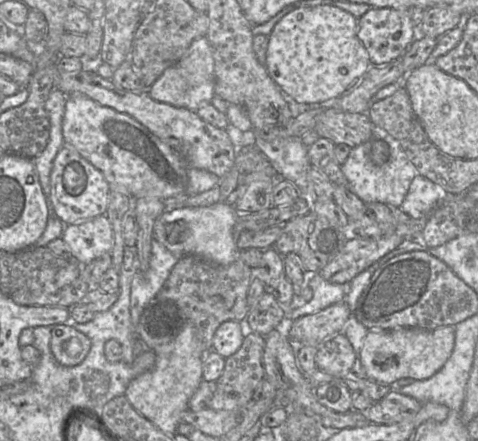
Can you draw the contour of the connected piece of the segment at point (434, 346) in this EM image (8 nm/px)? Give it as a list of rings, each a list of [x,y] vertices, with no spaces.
[[[440,326],[429,330],[367,330],[359,358],[367,378],[390,385],[402,378],[423,380],[431,377],[445,364],[453,346],[453,326]]]

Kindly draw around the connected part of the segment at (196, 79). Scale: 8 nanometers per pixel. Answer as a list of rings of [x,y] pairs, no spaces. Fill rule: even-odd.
[[[206,36],[194,40],[182,58],[167,68],[148,89],[149,96],[156,102],[196,111],[209,104],[214,96],[215,75],[212,49]]]

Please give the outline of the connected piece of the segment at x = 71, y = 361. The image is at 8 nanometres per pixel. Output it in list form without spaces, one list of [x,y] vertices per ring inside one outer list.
[[[65,324],[51,327],[50,350],[60,365],[79,365],[88,355],[90,348],[90,339],[74,327]]]

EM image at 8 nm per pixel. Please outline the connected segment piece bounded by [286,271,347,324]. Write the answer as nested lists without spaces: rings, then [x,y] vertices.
[[[304,271],[302,287],[312,289],[312,298],[308,303],[293,309],[287,315],[287,324],[303,316],[315,314],[333,304],[343,302],[347,291],[347,284],[330,283],[323,279],[319,272]]]

